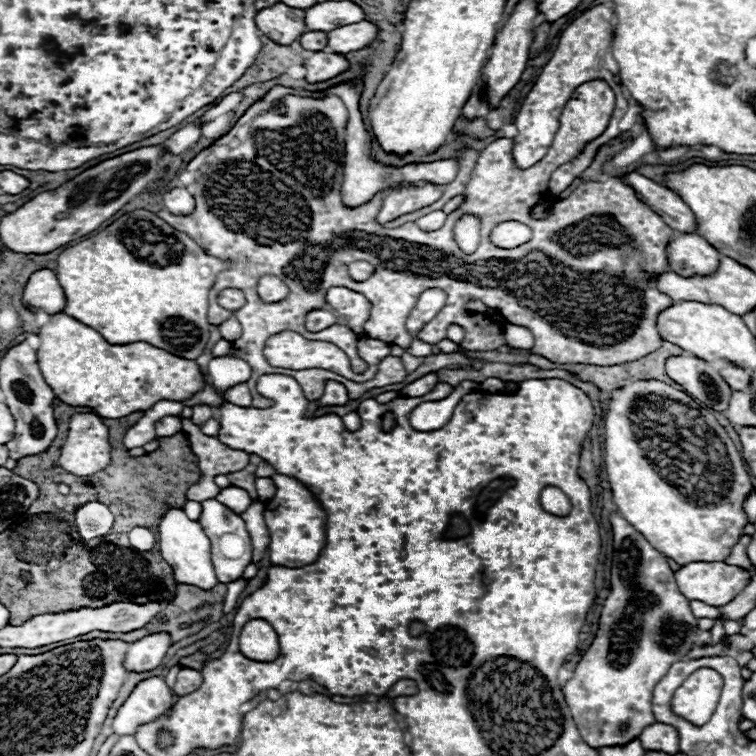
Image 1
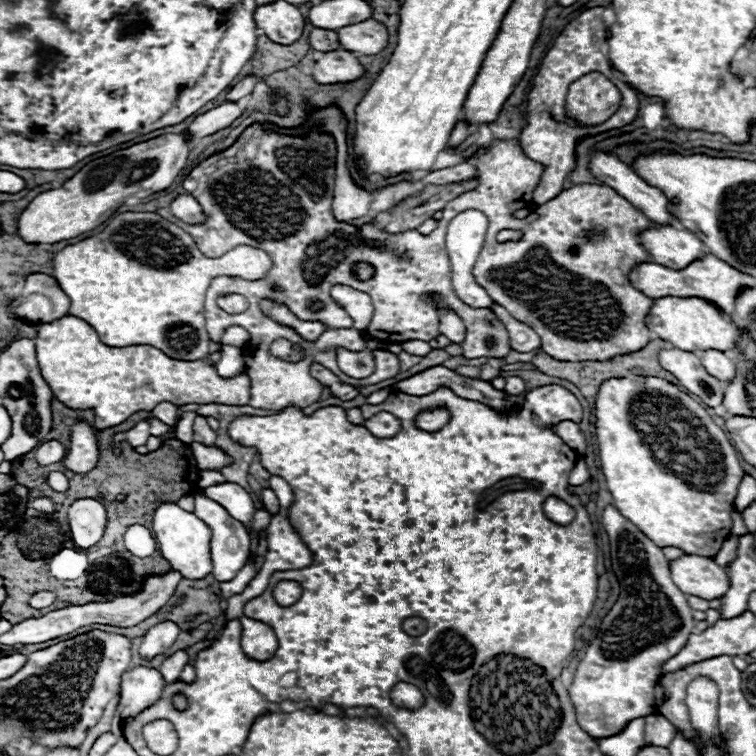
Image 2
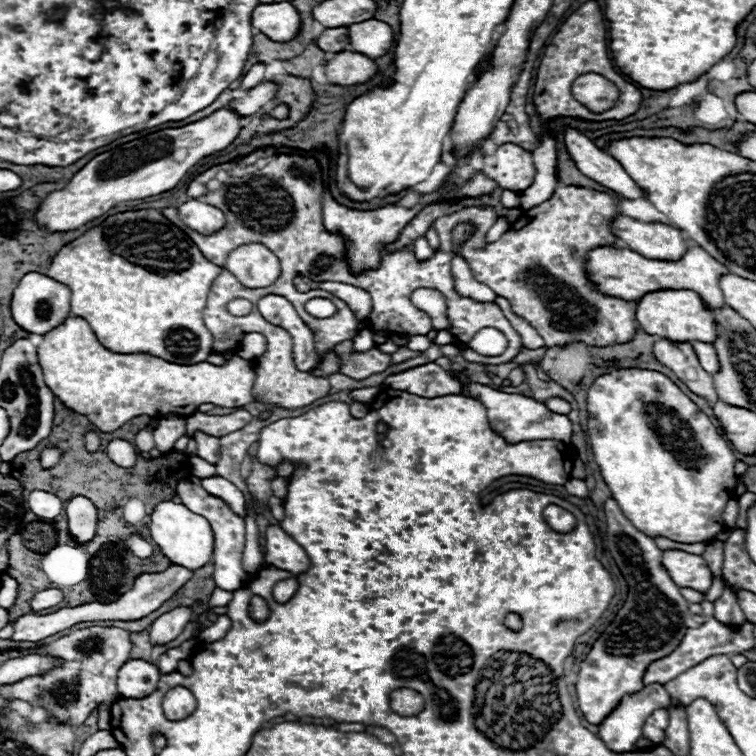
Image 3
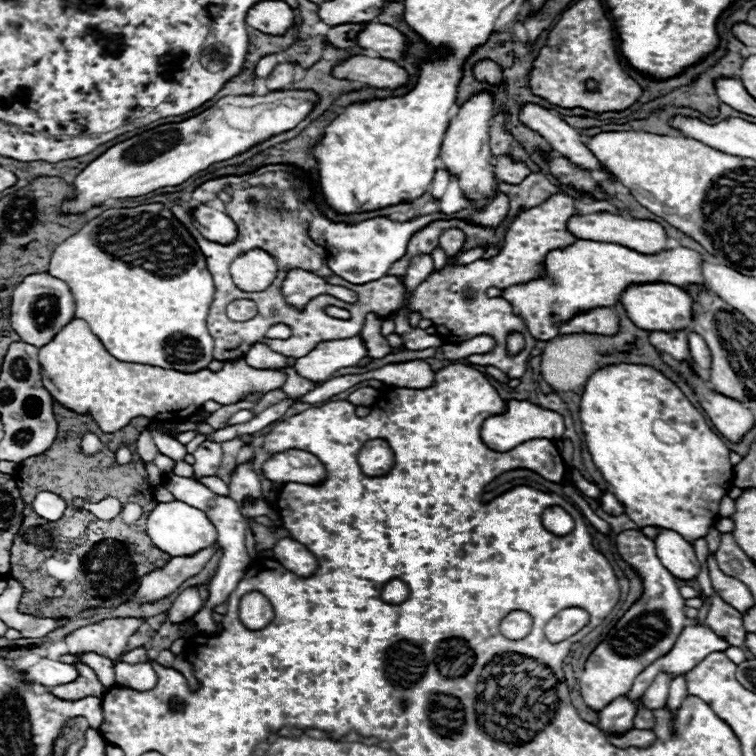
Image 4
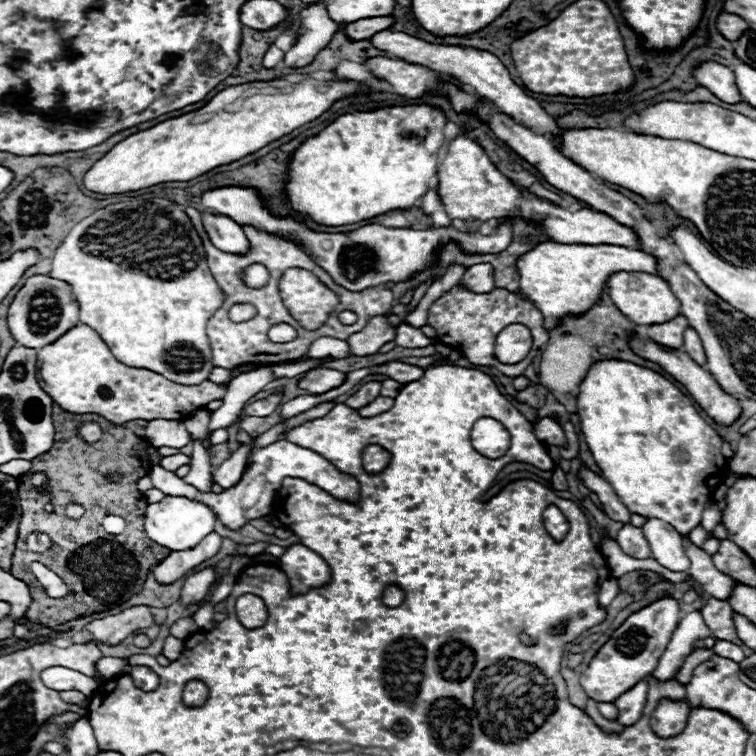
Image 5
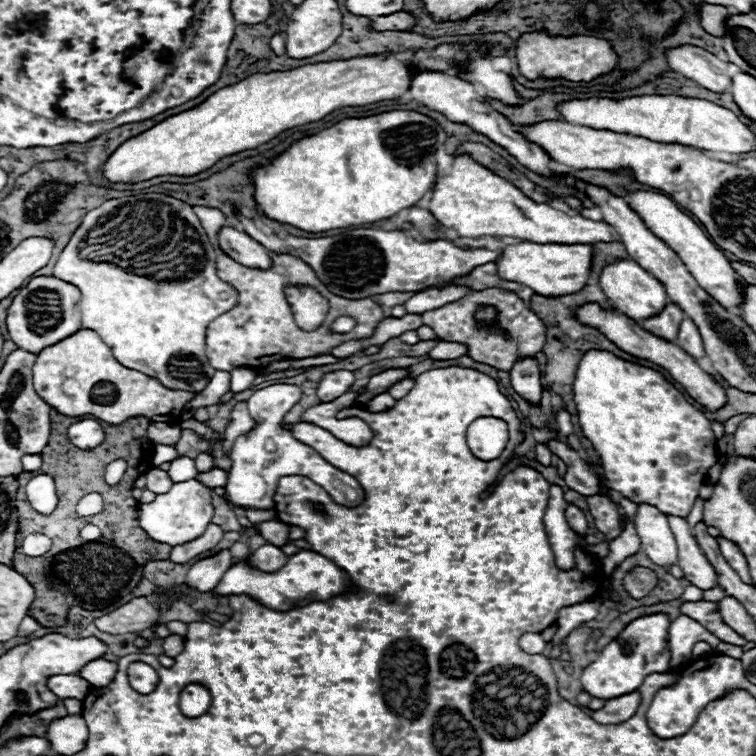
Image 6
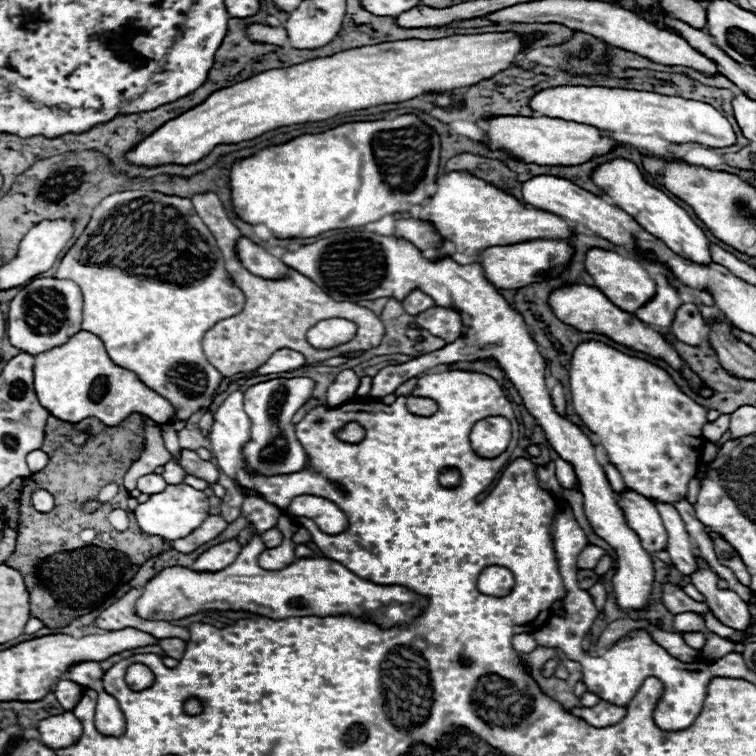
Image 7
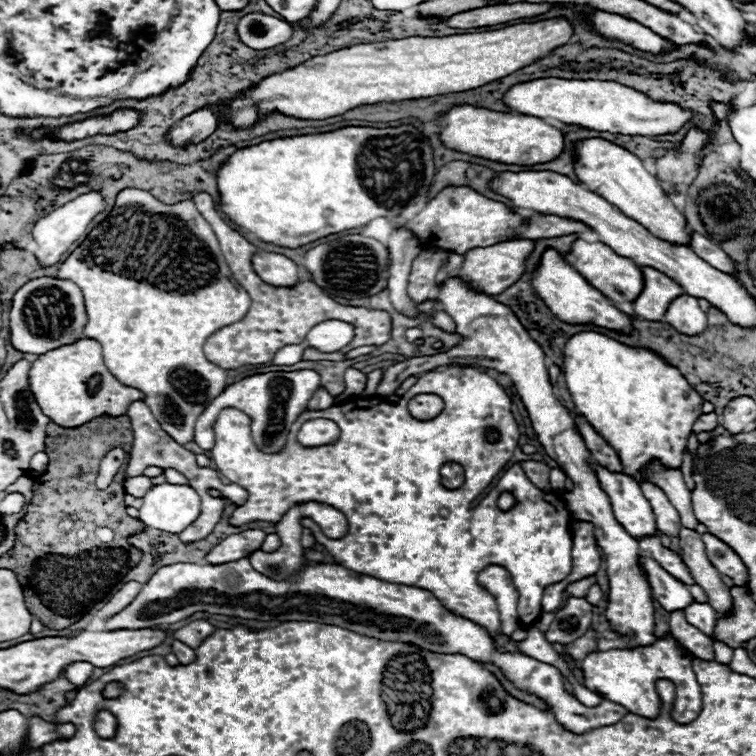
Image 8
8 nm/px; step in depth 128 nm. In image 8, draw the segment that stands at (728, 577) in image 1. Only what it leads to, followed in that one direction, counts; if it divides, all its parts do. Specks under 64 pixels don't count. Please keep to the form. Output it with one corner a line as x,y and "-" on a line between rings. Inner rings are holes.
596,464
596,474
600,478
602,490
606,490
616,520
628,530
628,534
636,538
648,538
658,532
654,512
650,502
644,498
640,484
634,478
628,478
624,472
608,472
600,464

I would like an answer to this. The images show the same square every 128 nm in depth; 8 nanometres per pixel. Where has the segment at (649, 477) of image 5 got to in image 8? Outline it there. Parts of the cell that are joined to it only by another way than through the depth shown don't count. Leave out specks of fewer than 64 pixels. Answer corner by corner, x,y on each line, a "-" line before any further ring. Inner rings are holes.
584,332
574,334
564,348
564,376
576,410
616,450
618,458
622,460
624,474
632,476
636,482
644,482
646,476
642,474
642,468
650,466
652,460
658,460
660,464
664,462
664,466
672,470
680,470
688,436
692,434
694,422
702,414
704,400
696,394
696,390
692,390
692,386
688,386
686,378
674,366
668,366
650,350
630,348
608,336

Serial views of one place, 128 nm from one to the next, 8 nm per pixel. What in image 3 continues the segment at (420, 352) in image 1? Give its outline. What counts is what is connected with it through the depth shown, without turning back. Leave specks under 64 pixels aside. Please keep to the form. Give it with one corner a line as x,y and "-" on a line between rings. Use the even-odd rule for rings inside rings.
412,336
412,338
408,340
408,344
406,344
408,350
416,350
416,352
424,352
424,350
428,350
430,346
432,346
432,342
428,340
428,336

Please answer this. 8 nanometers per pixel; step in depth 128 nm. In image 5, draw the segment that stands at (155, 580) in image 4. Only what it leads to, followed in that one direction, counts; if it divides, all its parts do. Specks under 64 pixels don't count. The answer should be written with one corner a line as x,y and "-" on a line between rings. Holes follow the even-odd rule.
212,532
212,534
208,534
208,538
204,538
204,542
200,542
192,550
172,552
168,558
164,558
164,562
160,562
160,566
152,568
152,574
154,574
156,582
162,584
162,586
176,582
188,570
192,570
198,564
202,564
204,560
216,556
218,550
220,550
220,544
222,544
222,536

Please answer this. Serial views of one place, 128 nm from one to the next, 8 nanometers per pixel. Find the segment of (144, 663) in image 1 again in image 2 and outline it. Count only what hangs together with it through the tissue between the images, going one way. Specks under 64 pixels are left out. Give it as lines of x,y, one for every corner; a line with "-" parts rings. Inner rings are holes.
162,622
160,626
152,626
152,630
148,630
142,636
138,654
144,660
152,660
152,658
164,654
176,642
178,634
180,634
180,628
174,622

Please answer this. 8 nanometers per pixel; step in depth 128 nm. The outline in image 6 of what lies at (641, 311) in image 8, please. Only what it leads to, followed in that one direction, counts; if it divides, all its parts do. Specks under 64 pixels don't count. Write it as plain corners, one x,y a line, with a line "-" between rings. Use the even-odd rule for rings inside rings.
670,302
670,304
666,304
666,308
660,312
660,316
652,316
652,318
648,318
648,320
640,320
638,324
640,324
644,330
652,332
654,336
672,342
672,340
676,340
678,328
680,328
680,324
682,324
684,318
686,318
686,314
684,314
676,304

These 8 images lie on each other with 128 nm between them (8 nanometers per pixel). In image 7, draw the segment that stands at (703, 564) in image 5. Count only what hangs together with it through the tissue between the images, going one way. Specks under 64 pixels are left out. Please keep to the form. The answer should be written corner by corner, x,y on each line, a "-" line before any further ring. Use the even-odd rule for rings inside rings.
656,504
660,510
660,516
664,518
664,528
668,530
668,554
676,566
678,572
682,572
684,576
694,574
698,568
698,560
694,554
694,546
692,540
684,528
684,522
678,514
678,510
674,506
668,504

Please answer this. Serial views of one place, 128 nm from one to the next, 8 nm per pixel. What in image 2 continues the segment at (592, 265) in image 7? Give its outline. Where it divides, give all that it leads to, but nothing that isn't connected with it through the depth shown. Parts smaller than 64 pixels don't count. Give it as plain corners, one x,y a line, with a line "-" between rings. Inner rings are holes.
658,298
648,312
646,326
658,334
658,338
674,344
680,350
696,352
702,350
720,350
720,352
732,352
738,348
740,338
748,332
746,326
738,324
730,314
724,314
720,308
716,308
712,302
706,302
702,298

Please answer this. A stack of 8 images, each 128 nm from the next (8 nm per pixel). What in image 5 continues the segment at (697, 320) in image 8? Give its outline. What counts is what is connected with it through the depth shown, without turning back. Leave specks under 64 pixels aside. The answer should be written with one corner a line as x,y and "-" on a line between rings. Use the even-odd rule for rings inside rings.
688,328
688,330
684,332
684,346
682,346
682,350
684,350
696,364
700,364
700,366
706,364
706,352
704,352
702,340
700,340
700,336
698,336
696,330

